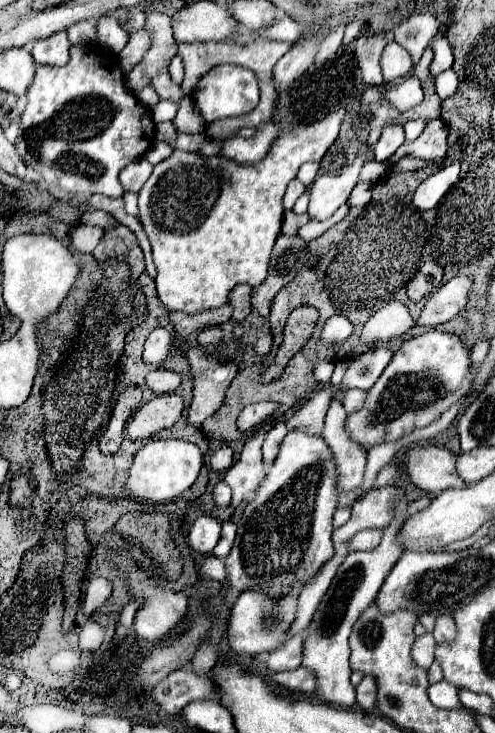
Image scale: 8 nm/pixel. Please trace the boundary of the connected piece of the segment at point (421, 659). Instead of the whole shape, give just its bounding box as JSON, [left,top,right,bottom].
[411,632,435,670]

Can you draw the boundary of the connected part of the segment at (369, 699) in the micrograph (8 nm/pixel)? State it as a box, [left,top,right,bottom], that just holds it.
[357,676,377,712]

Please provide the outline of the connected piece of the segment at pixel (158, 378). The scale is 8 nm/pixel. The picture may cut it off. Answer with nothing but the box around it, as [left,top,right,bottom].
[146,369,182,394]

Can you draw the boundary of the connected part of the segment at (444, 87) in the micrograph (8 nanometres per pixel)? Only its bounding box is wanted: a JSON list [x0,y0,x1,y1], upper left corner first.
[435,72,457,98]

